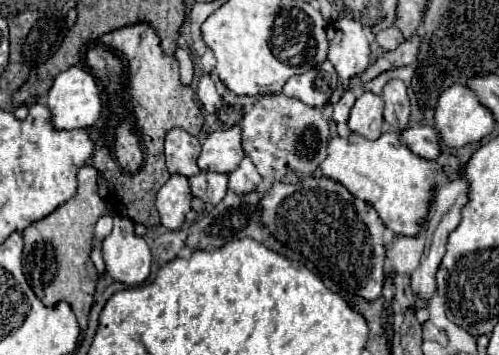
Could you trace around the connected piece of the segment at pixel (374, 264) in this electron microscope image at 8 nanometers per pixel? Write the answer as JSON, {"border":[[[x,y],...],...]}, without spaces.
{"border":[[[320,176],[298,184],[276,182],[262,196],[262,222],[270,234],[290,250],[308,258],[340,290],[374,302],[384,286],[384,224],[364,200],[354,198],[340,182]]]}

